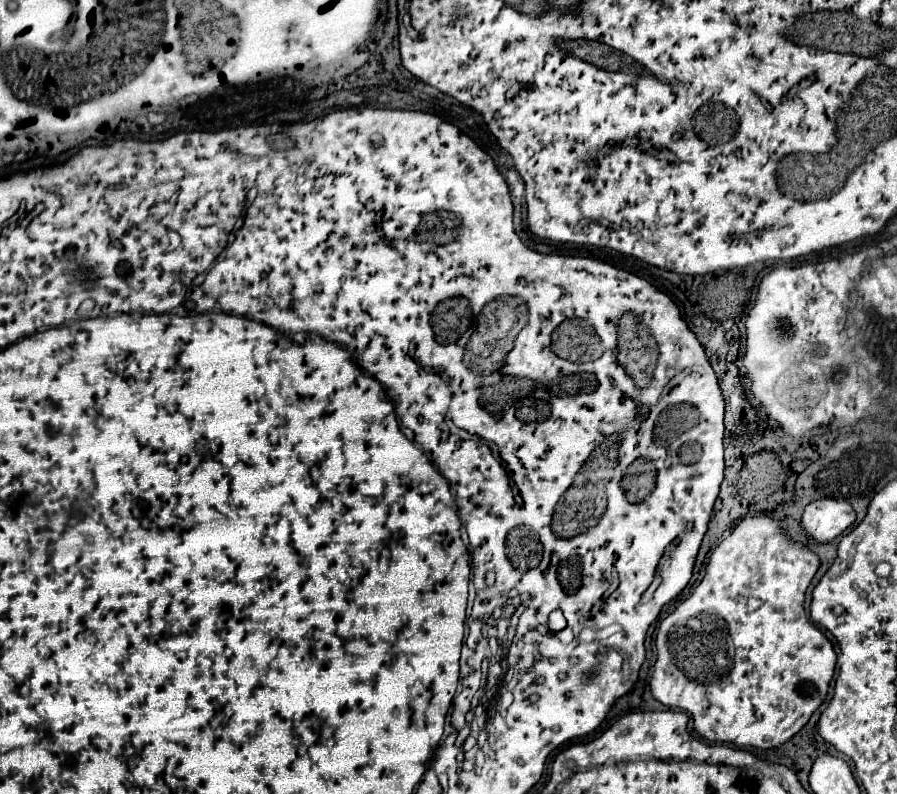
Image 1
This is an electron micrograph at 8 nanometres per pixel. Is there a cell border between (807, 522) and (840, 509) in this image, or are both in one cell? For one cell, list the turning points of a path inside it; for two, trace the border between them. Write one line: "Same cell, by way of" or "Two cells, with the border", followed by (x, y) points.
Same cell, by way of (822, 516)

